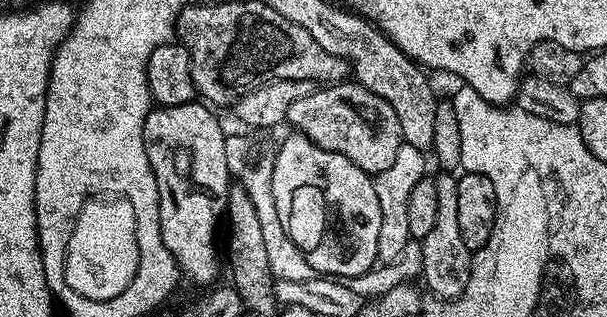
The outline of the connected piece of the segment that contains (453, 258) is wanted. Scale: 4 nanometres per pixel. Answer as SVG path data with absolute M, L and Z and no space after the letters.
M441 173L435 178L435 193L439 193L439 210L435 216L435 225L427 237L420 240L422 249L421 275L429 286L428 294L446 301L458 299L467 289L467 281L471 273L473 252L463 245L463 237L459 237L459 189L458 176L453 173Z

